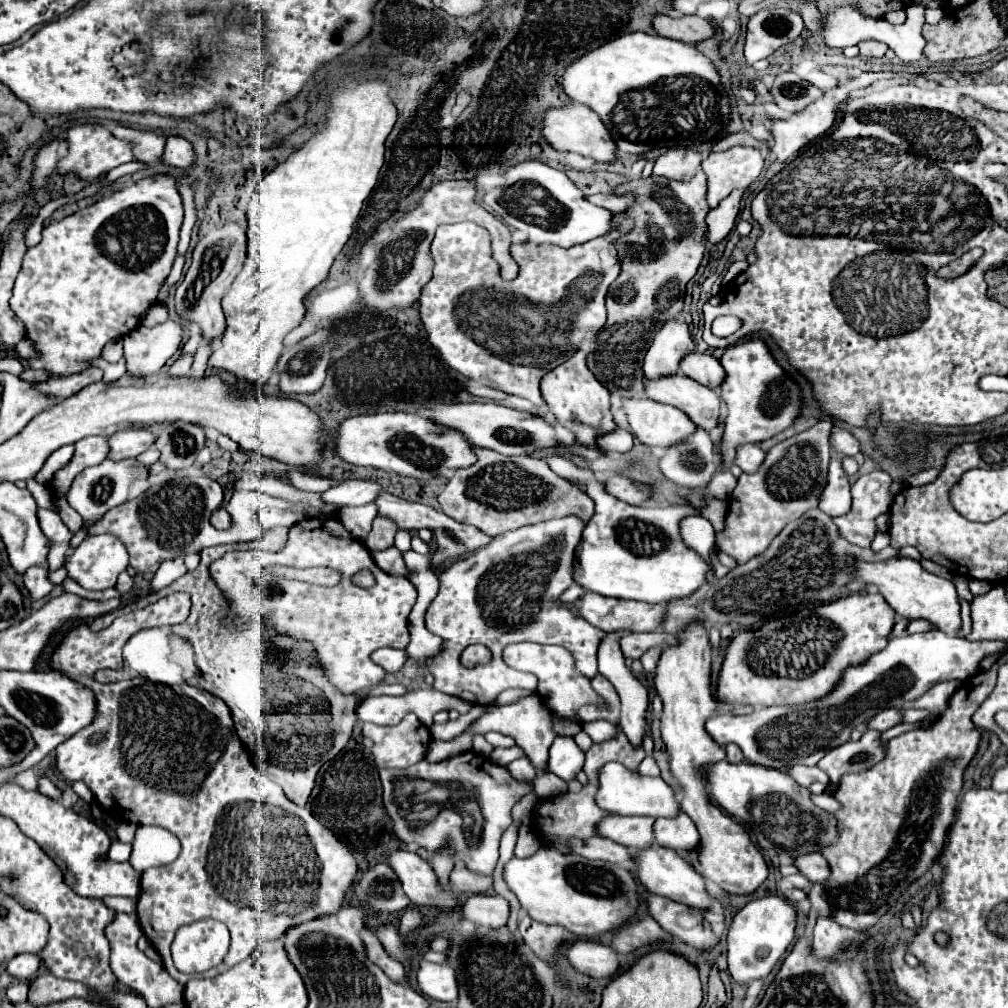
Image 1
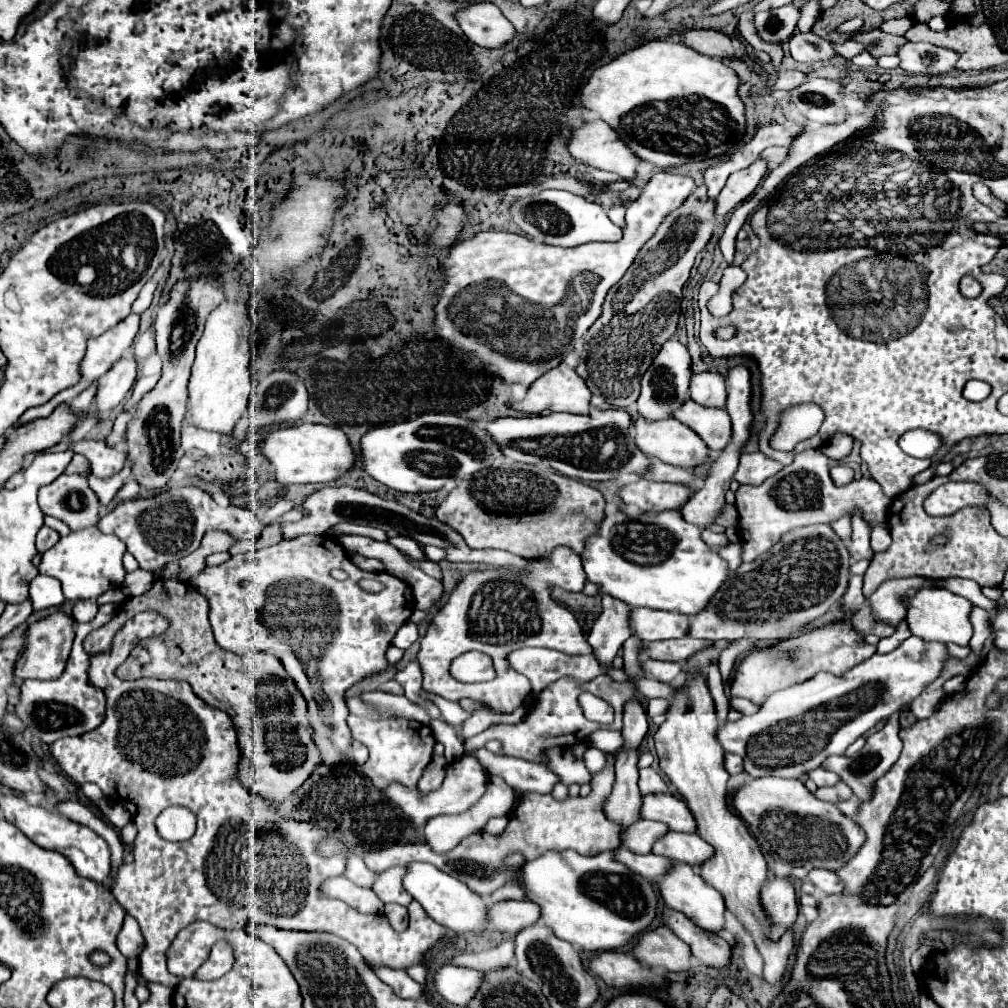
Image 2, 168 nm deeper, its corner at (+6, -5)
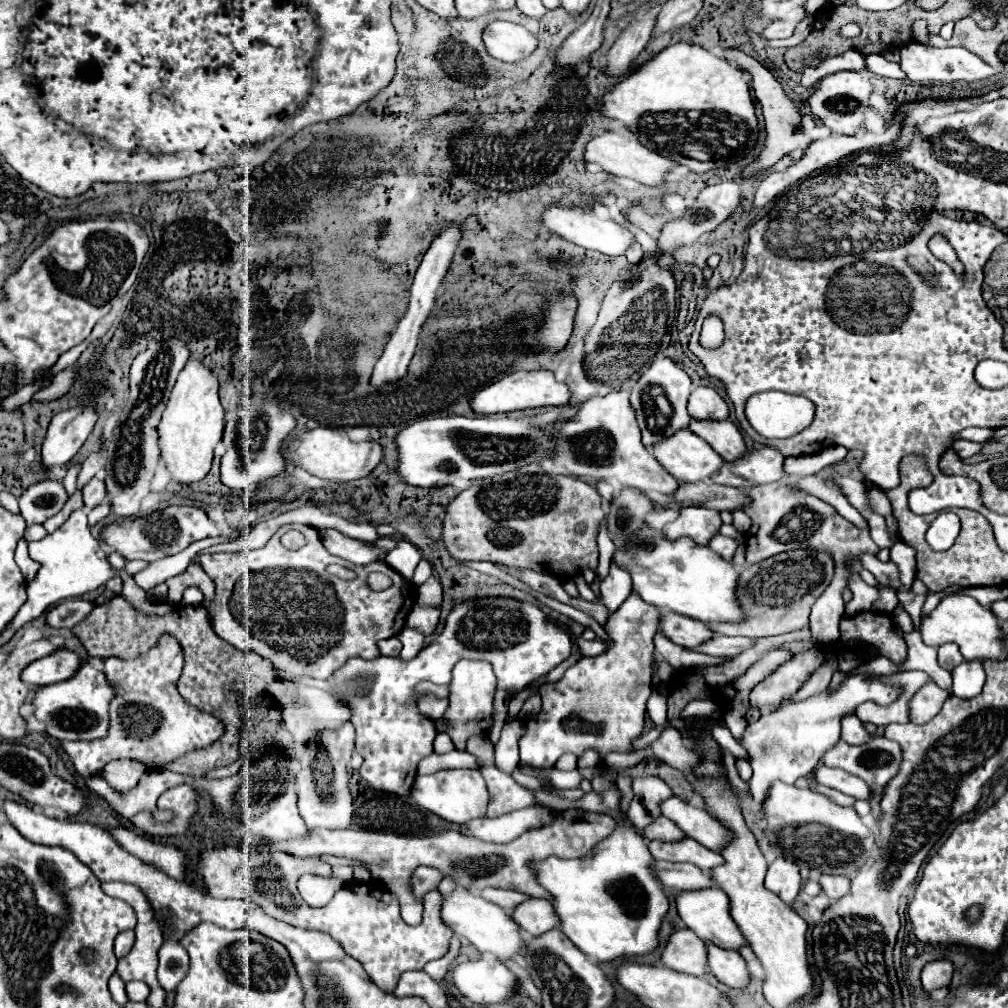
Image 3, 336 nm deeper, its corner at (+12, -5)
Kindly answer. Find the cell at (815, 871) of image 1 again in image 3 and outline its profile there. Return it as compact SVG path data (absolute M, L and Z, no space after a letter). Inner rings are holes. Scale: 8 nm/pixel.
M822 875L818 883L830 899L840 899L850 891L850 879L844 875Z

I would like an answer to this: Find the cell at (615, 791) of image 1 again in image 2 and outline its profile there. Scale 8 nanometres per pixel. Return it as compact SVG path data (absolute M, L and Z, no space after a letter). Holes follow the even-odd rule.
M646 795L642 805L642 819L666 823L672 831L696 833L696 819L686 807L684 799L676 795Z

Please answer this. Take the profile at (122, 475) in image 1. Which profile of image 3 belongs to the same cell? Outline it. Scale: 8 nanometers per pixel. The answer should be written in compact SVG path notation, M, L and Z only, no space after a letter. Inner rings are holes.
M44 479L28 489L24 489L20 497L20 513L28 525L44 523L62 511L68 501L68 493L60 481Z

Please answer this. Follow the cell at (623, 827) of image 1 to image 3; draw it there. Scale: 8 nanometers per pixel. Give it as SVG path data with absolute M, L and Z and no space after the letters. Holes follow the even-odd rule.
M666 817L654 819L648 827L642 829L642 833L644 833L646 843L654 841L654 839L660 839L660 841L678 841L678 839L684 837L684 833L672 821L668 821Z

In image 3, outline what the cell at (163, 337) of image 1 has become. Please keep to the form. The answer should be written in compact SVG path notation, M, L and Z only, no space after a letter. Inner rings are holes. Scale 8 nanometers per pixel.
M94 405L72 407L54 415L46 439L42 443L42 463L46 469L52 465L66 465L80 451L98 421Z

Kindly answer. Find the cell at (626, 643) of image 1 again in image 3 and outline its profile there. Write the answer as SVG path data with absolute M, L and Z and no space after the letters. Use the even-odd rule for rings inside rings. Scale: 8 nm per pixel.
M712 637L708 643L700 643L700 647L692 647L690 651L706 653L714 657L734 657L748 649L752 645L752 639L748 637Z

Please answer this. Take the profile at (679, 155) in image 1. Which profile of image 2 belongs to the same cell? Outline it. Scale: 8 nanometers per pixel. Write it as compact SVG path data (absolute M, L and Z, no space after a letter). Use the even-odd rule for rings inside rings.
M666 171L656 173L642 195L626 209L626 231L618 243L586 243L580 247L564 249L546 243L536 243L522 235L486 231L466 239L450 249L446 265L446 287L440 295L436 311L436 331L450 345L464 349L468 355L478 357L484 367L498 373L508 383L534 383L540 375L560 365L562 357L574 349L574 343L586 335L588 327L600 317L600 307L608 289L622 279L632 265L640 247L656 233L660 223L676 211L688 195L696 189L692 177L672 175Z

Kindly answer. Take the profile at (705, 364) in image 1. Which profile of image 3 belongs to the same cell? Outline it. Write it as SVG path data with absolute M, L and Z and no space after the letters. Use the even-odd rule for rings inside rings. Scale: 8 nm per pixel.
M696 387L688 397L688 413L692 419L726 419L728 405L712 387Z

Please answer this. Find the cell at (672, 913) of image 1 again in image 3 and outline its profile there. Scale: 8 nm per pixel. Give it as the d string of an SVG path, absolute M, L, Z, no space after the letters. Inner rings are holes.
M708 943L708 967L712 975L728 985L728 987L746 987L750 981L746 961L740 957L738 951L716 947L714 943Z

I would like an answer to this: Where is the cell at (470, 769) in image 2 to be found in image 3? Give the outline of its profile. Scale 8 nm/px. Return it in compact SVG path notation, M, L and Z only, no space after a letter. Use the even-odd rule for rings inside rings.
M442 769L432 775L418 775L412 785L414 801L450 823L466 823L486 813L486 783L478 769Z

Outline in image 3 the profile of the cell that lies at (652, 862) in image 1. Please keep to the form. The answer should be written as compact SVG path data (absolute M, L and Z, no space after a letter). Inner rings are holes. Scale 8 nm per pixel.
M708 887L702 891L680 891L676 895L676 909L680 919L686 923L688 929L692 929L700 939L712 941L714 945L722 949L740 949L746 945L746 939L742 937L740 929L730 917L730 907L728 907L728 895L718 889L718 887Z

